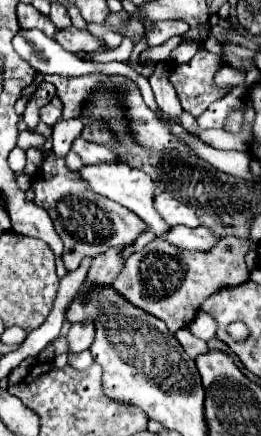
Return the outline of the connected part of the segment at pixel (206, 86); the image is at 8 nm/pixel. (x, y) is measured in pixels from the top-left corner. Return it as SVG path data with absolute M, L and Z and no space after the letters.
M198 49L188 63L170 65L170 81L176 87L184 111L198 117L210 103L228 93L214 85L214 73L220 69L220 65L220 57L206 49Z

